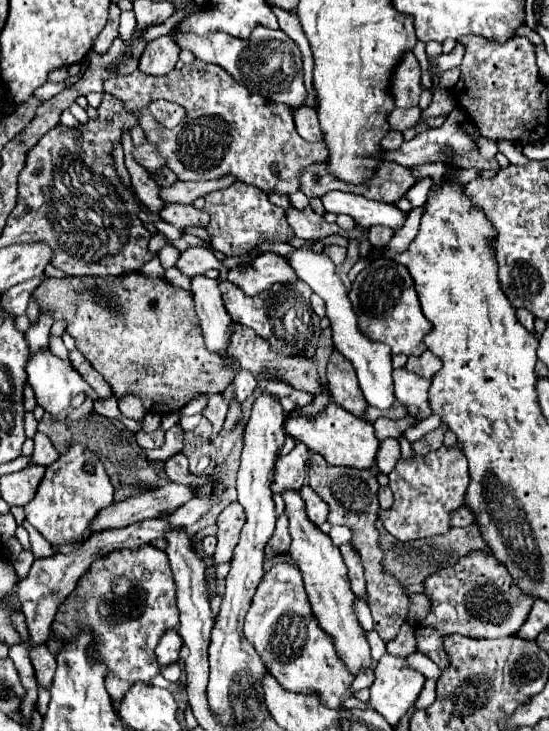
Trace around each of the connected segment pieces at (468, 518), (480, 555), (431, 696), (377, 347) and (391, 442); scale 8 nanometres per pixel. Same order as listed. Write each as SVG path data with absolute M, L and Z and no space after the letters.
M467 506L457 508L451 512L451 526L469 526L473 522L473 514L467 510Z
M483 550L469 552L453 566L441 568L433 576L425 578L423 586L425 594L431 598L431 610L415 628L417 650L429 656L441 670L447 668L447 654L441 648L443 634L461 632L469 638L513 636L521 628L525 616L529 614L529 608L533 606L533 600L523 594L511 580L507 568L499 564L491 552Z
M427 680L421 694L419 694L419 698L417 698L417 702L415 702L415 708L417 710L427 708L427 706L433 704L433 700L435 700L435 680Z
M309 246L299 248L295 254L291 254L287 258L289 258L289 264L293 264L293 270L297 272L299 280L309 284L311 290L325 300L327 318L331 320L331 328L333 328L335 348L355 366L359 386L361 386L363 396L369 402L369 406L375 406L379 410L391 410L393 404L395 404L395 392L393 392L393 386L391 386L391 350L389 350L387 344L367 340L367 336L363 336L359 332L353 306L347 298L347 290L345 290L343 282L339 280L339 276L335 274L335 264L323 252L313 254L309 250Z
M387 438L381 442L379 452L377 452L377 468L383 474L389 474L389 470L397 464L397 460L401 458L401 448L399 448L399 440L397 438Z

